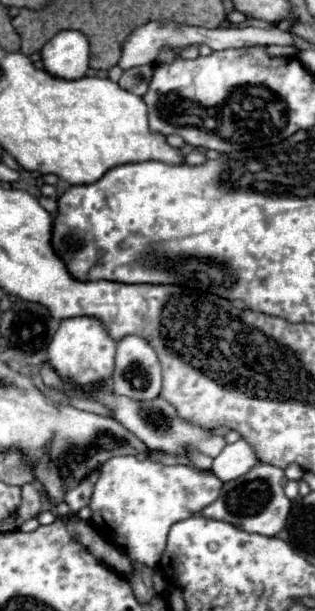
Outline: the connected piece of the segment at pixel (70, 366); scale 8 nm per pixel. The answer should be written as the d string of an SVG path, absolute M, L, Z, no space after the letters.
M86 315L64 319L48 345L48 361L52 361L52 367L60 375L72 377L72 381L80 381L80 385L92 385L92 381L110 379L114 369L114 355L116 341L106 333L102 321Z

